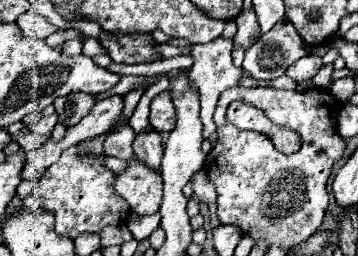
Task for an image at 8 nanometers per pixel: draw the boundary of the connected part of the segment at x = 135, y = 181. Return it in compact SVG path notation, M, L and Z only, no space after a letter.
M138 159L128 161L130 167L118 175L114 189L124 197L136 215L152 215L160 209L162 177Z

